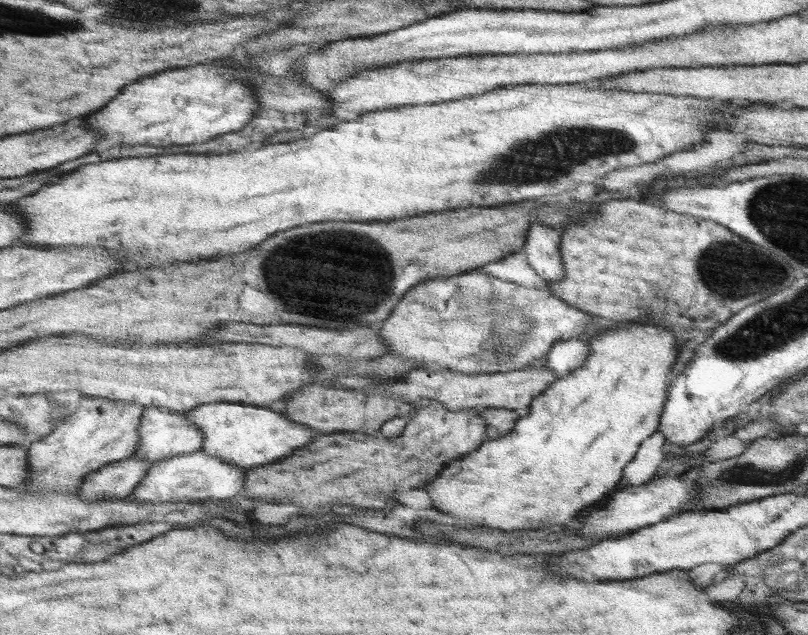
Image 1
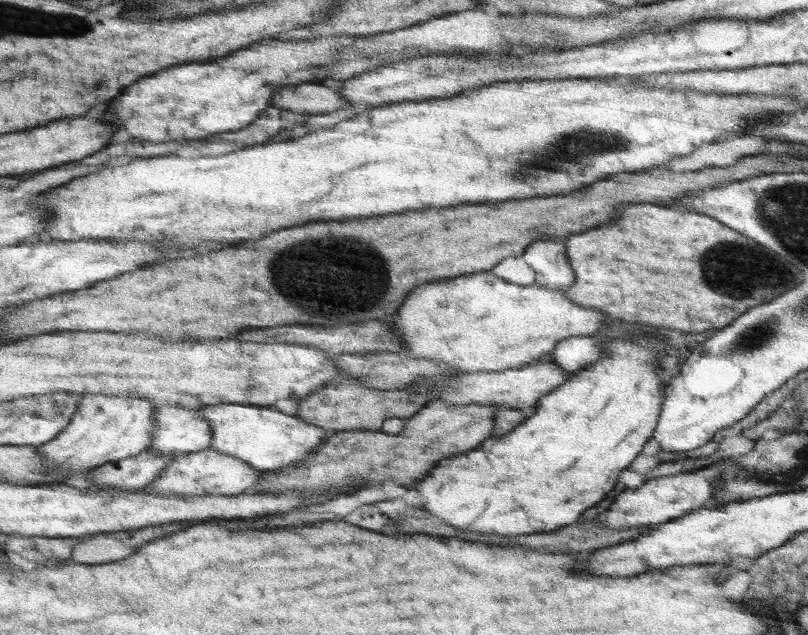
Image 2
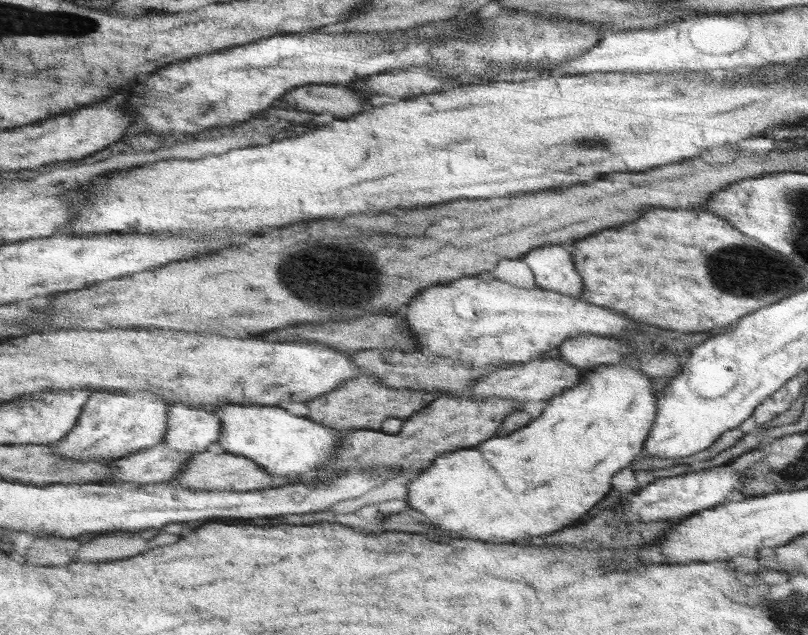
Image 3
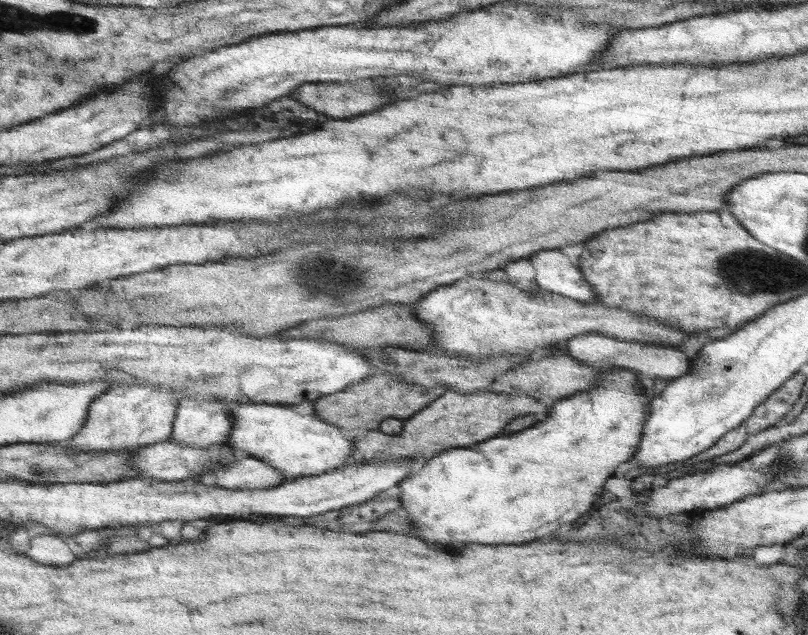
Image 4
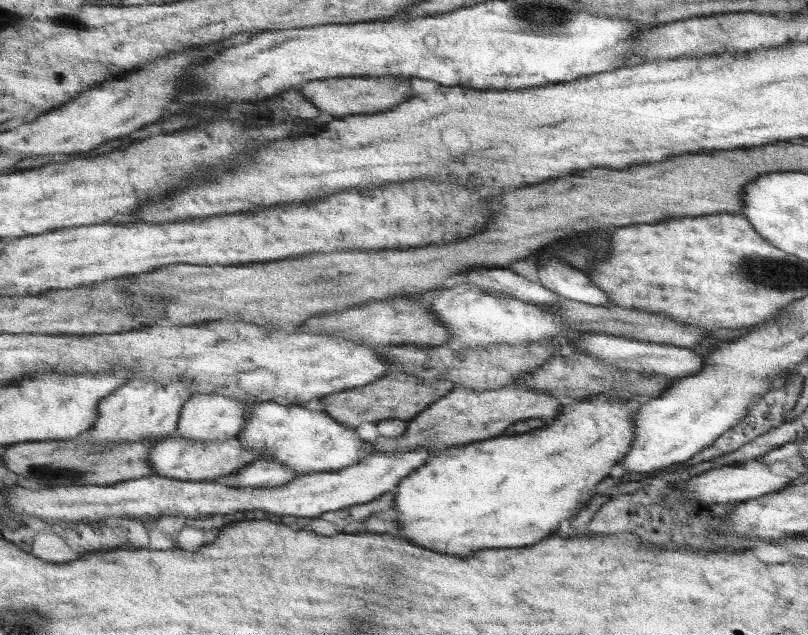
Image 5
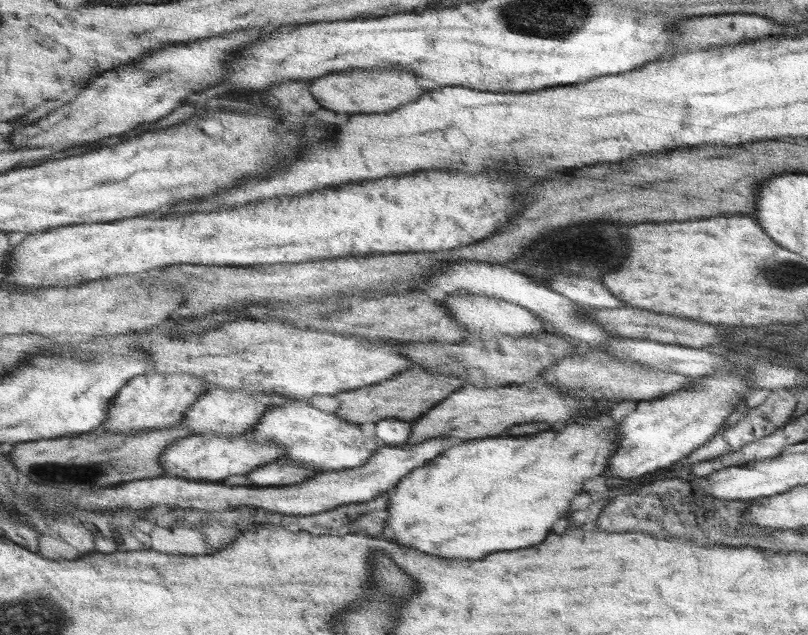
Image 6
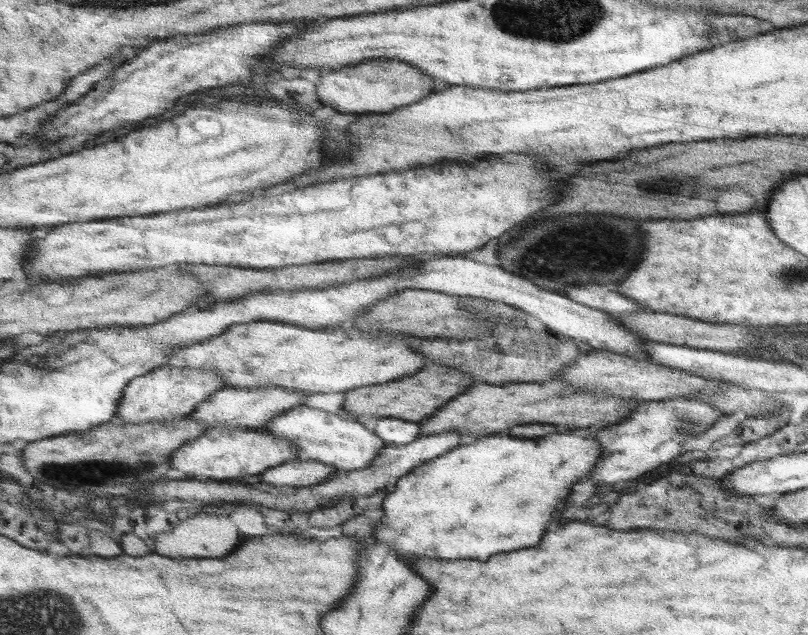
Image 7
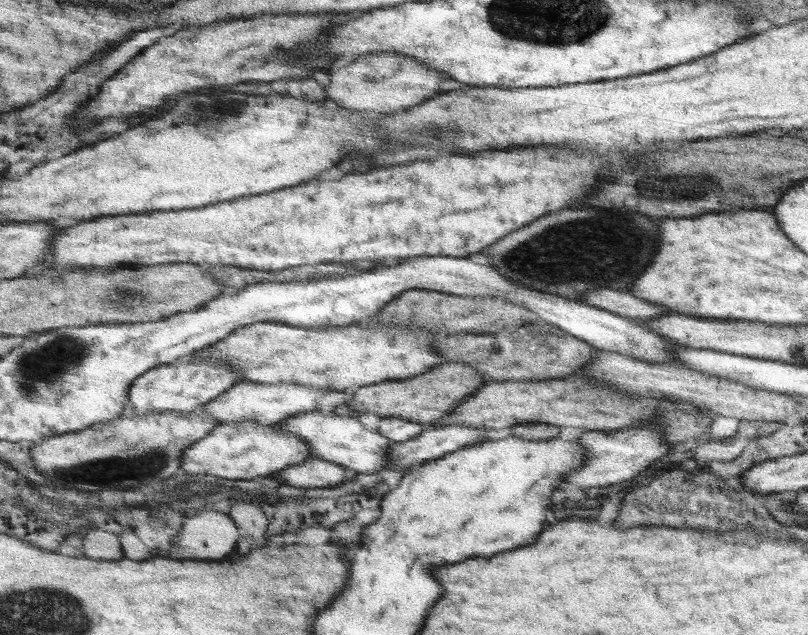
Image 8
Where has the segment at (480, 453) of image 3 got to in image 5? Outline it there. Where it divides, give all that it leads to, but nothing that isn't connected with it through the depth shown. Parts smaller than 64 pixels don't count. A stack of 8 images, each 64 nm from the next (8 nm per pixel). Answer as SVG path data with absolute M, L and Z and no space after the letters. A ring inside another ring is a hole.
M600 394L590 399L584 399L566 405L563 407L561 414L551 424L542 429L525 433L524 435L514 436L496 436L486 440L476 441L474 443L458 446L456 444L438 452L438 456L434 456L434 460L430 460L430 464L424 464L422 468L404 477L400 483L394 488L394 509L400 512L398 515L398 531L396 536L418 544L420 548L438 552L438 554L448 554L448 556L458 556L458 558L466 558L472 556L484 548L520 548L520 546L532 546L540 540L544 540L548 534L552 534L558 526L560 520L572 520L574 514L579 514L578 510L584 508L584 500L589 502L592 498L590 494L594 492L592 488L598 486L598 482L602 478L608 477L610 469L616 465L630 450L630 443L634 440L633 434L633 416L635 414L627 414L622 408L628 402L620 399L615 395Z

